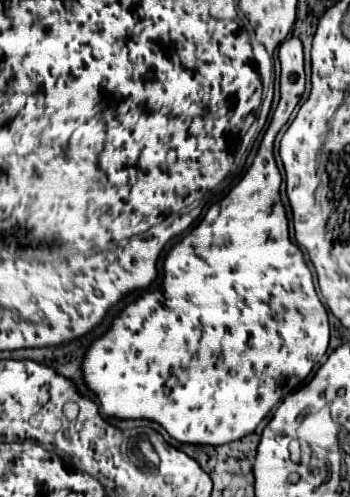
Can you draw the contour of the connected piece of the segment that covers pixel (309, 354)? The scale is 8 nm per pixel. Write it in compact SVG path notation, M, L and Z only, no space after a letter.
M286 39L280 45L278 57L282 65L280 103L252 167L228 195L208 209L204 219L188 235L172 245L164 257L160 287L144 291L128 303L114 317L110 339L108 331L96 337L88 345L80 365L82 379L100 399L104 415L154 421L180 443L224 445L254 433L270 409L310 375L328 349L328 313L316 295L312 273L300 247L290 241L288 219L280 199L282 175L272 155L278 131L286 125L304 93L300 39Z

